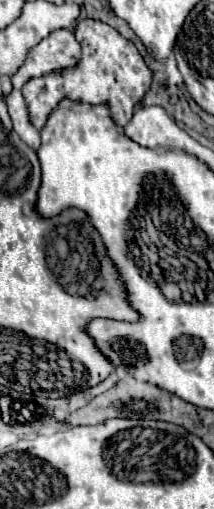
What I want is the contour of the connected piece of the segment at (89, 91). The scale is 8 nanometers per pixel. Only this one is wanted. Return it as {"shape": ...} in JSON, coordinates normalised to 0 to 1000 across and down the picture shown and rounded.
{"shape":[[[379,39],[350,59],[350,75],[388,94],[369,130],[350,130],[341,138],[304,138],[294,145],[154,153],[98,173],[136,208],[136,228],[154,248],[173,255],[201,255],[220,244],[220,232],[257,220],[276,200],[341,196],[341,200],[397,200],[425,208],[472,208],[472,204],[509,208],[509,224],[528,240],[575,251],[612,236],[621,212],[687,185],[715,141],[687,134],[640,94],[603,79],[584,79],[537,55],[481,43]]]}

